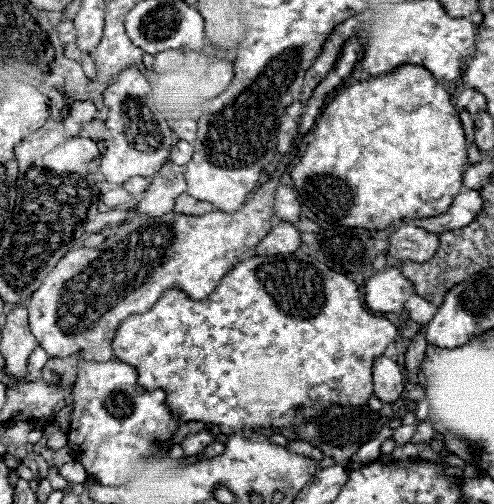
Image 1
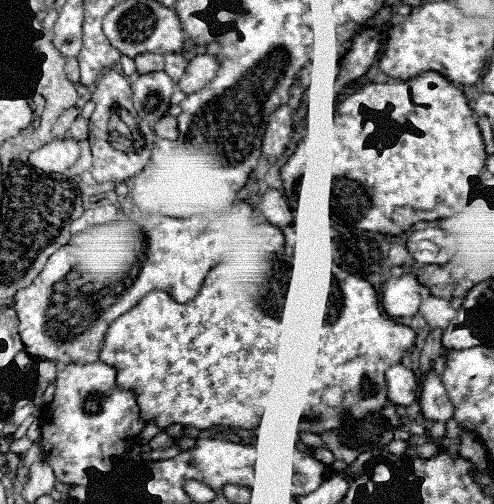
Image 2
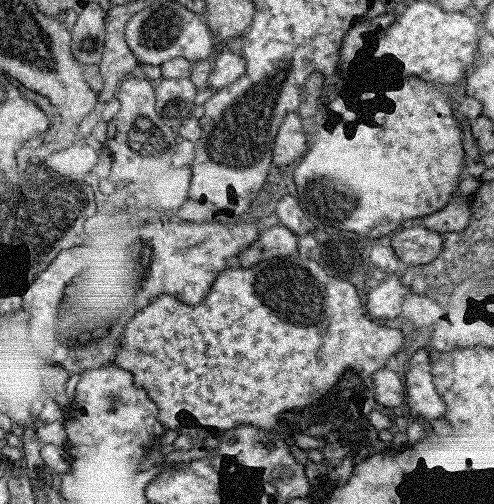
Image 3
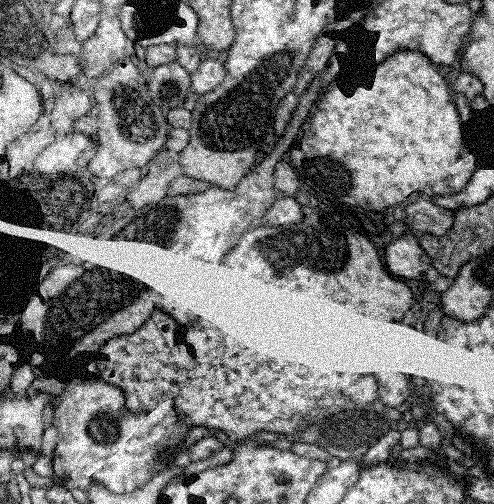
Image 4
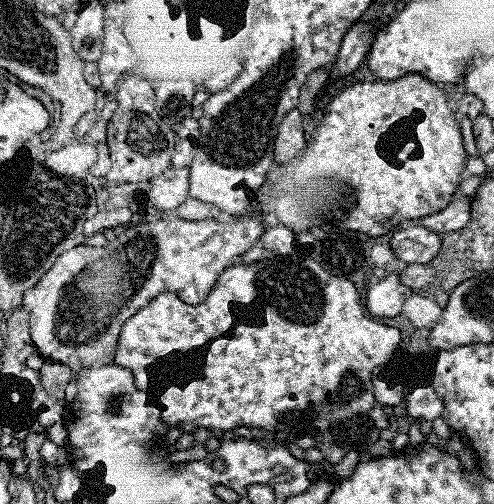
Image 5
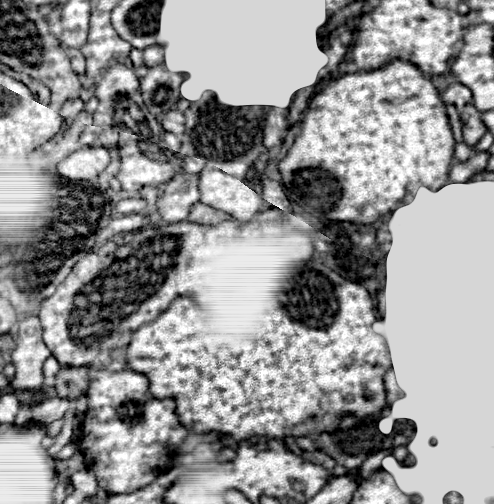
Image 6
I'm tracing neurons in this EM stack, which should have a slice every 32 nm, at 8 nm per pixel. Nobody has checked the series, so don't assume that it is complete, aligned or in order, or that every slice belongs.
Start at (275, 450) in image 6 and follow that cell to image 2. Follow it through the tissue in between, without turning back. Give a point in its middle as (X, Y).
(223, 458)

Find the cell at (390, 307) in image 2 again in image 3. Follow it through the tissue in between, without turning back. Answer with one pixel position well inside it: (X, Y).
(385, 301)

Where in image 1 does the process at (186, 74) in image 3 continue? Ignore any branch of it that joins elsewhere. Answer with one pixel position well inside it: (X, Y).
(165, 62)

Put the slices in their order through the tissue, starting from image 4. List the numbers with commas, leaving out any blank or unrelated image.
4, 1, 6, 2, 5, 3

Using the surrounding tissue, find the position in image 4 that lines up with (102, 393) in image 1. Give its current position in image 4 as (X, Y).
(86, 417)

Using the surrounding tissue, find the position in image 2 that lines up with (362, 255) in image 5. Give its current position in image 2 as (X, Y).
(379, 256)

